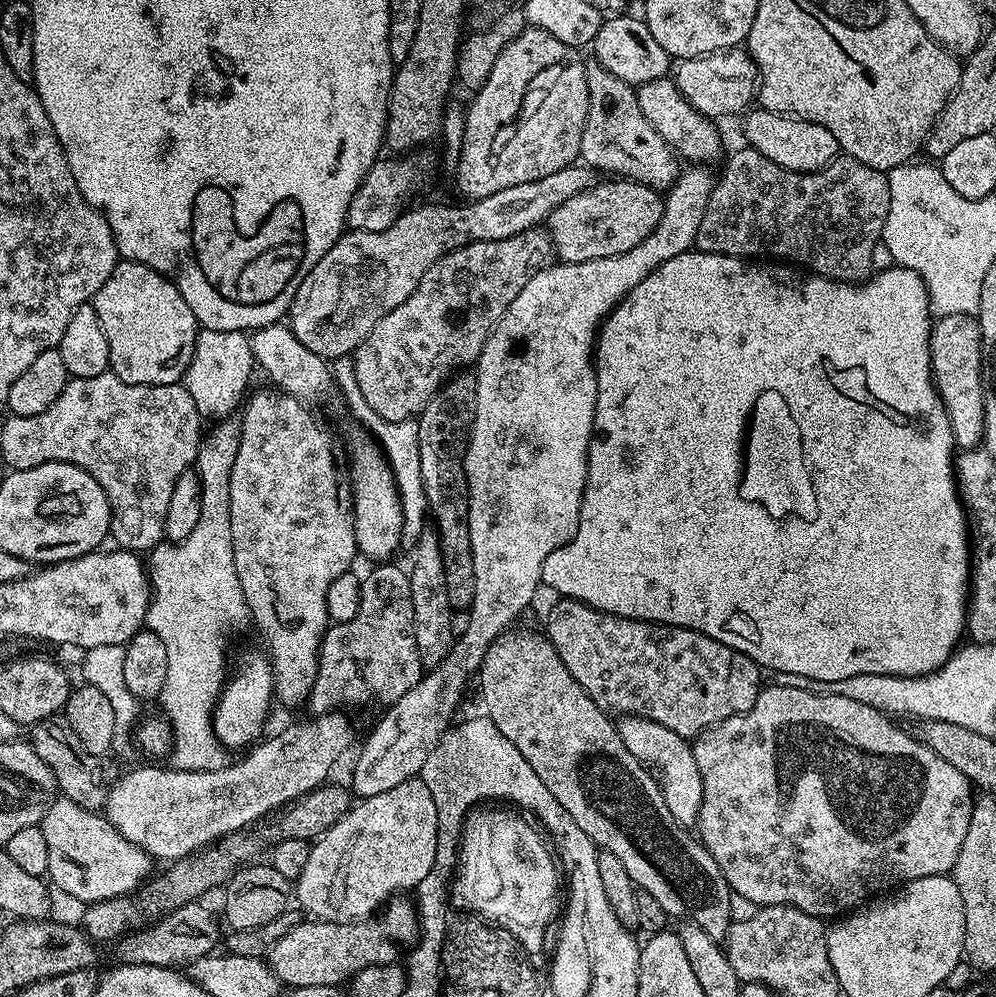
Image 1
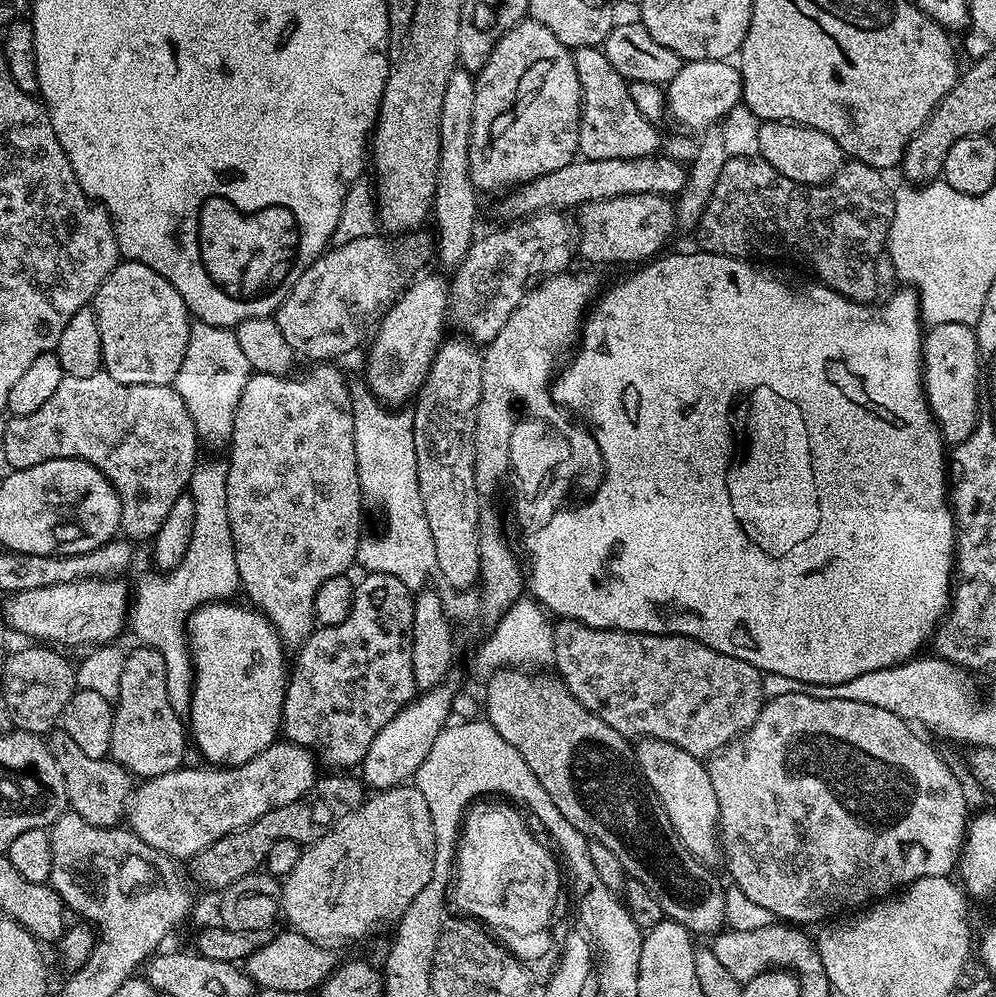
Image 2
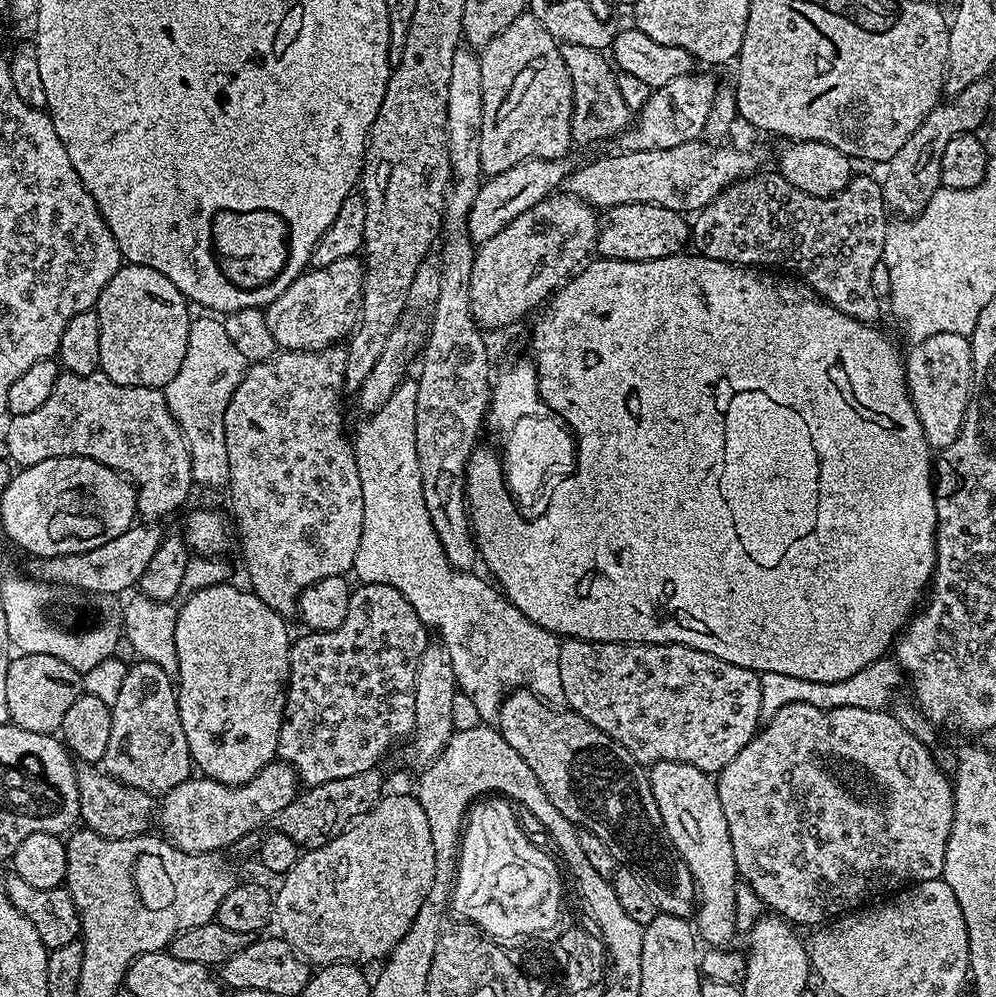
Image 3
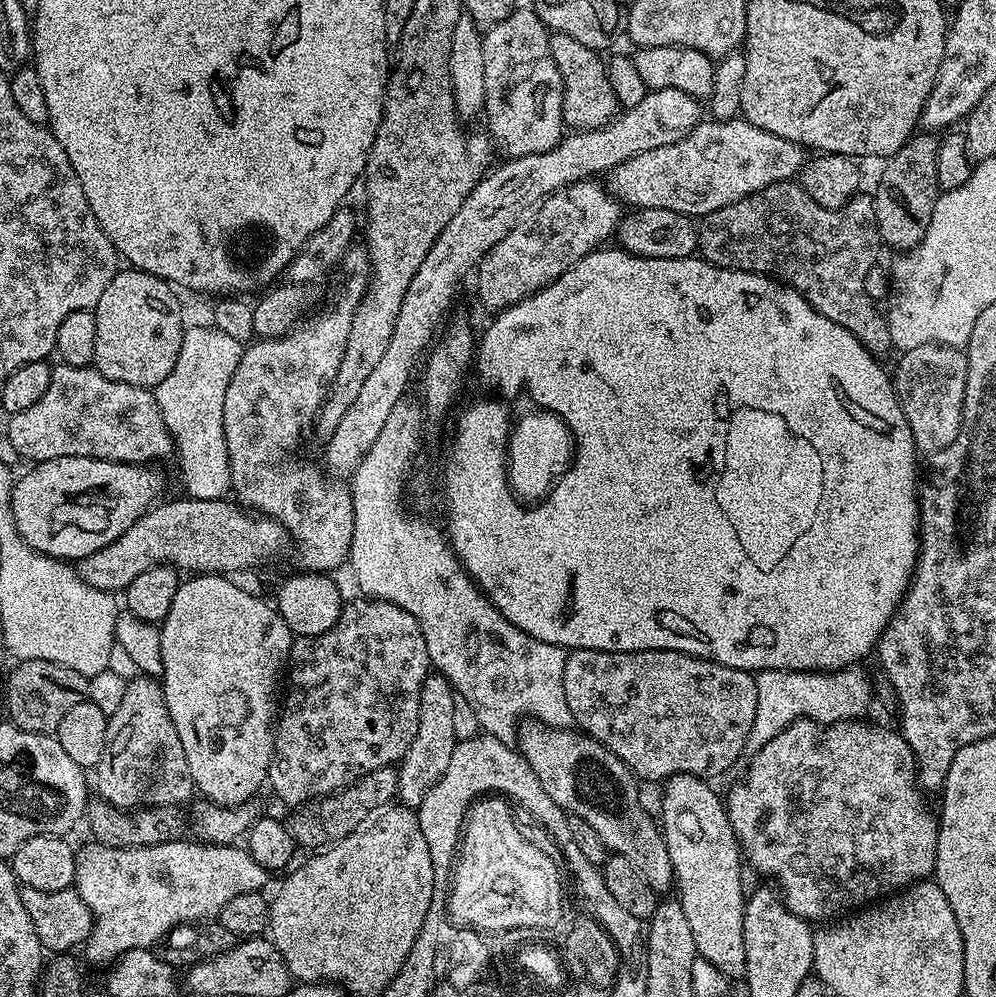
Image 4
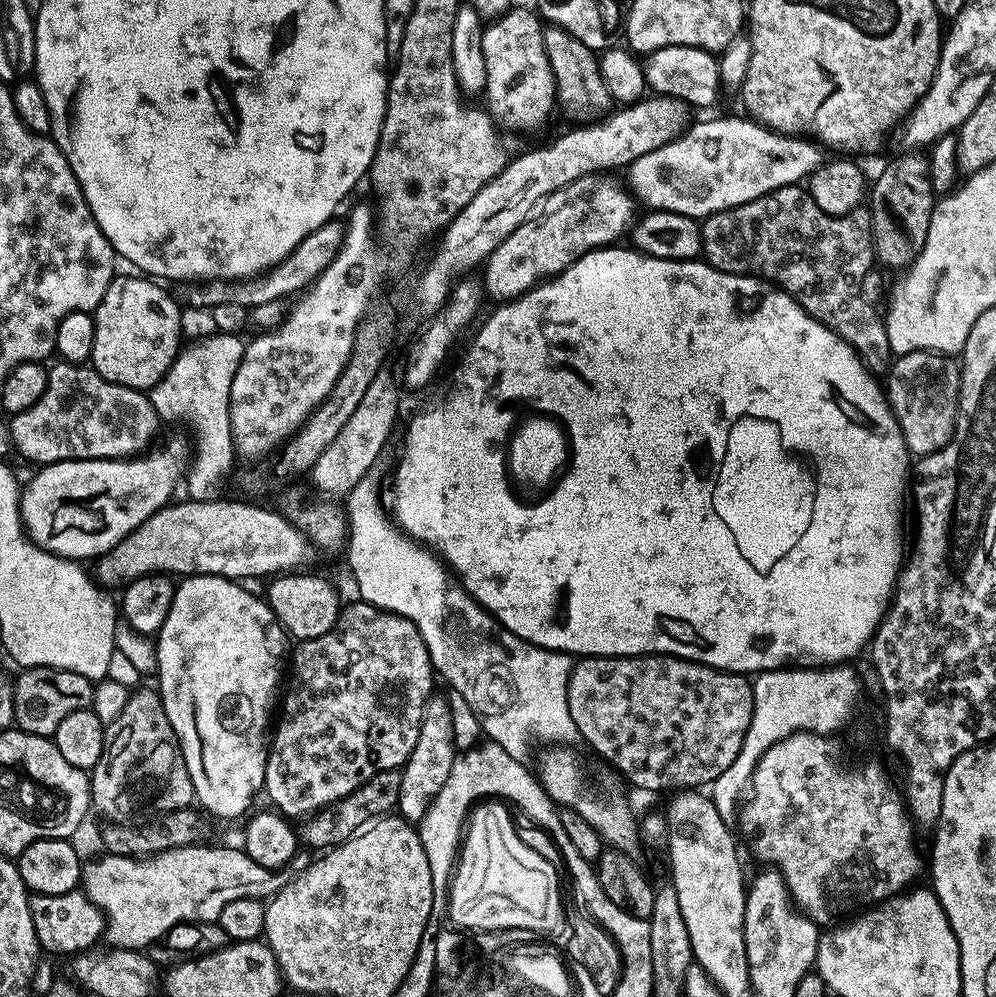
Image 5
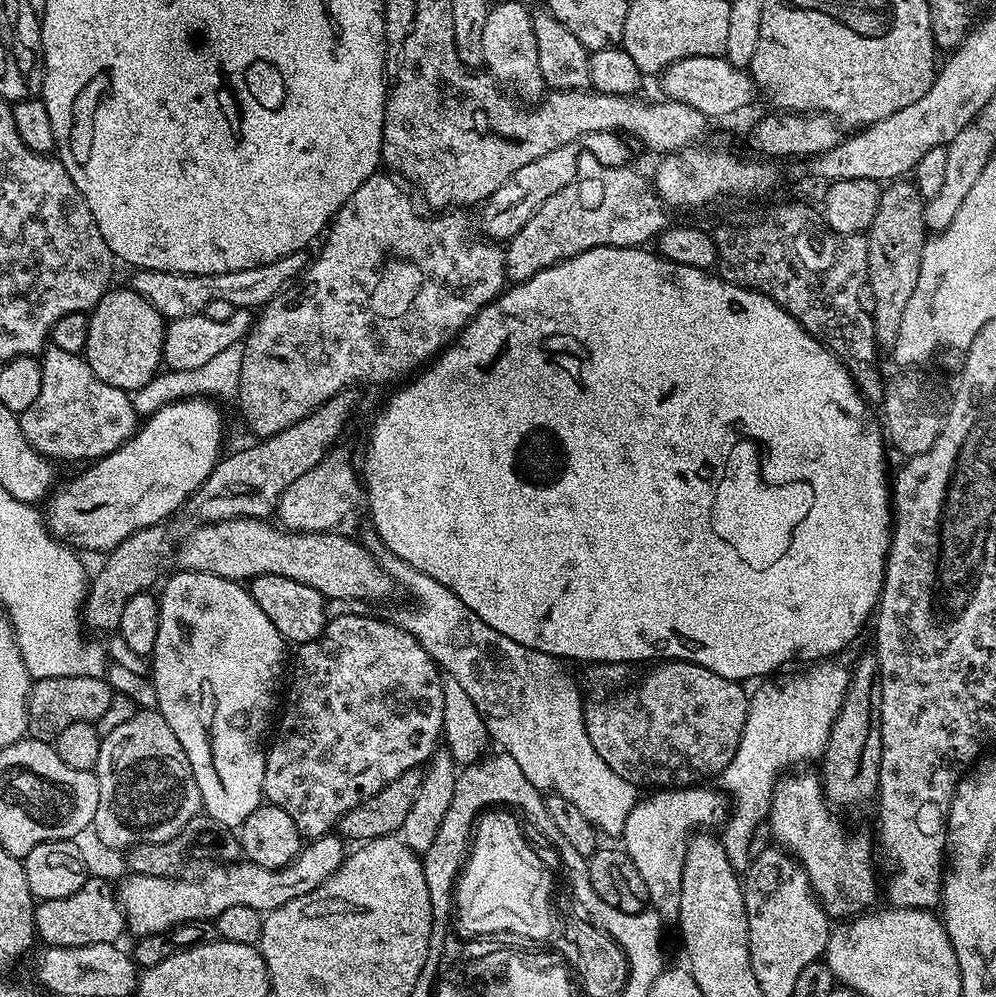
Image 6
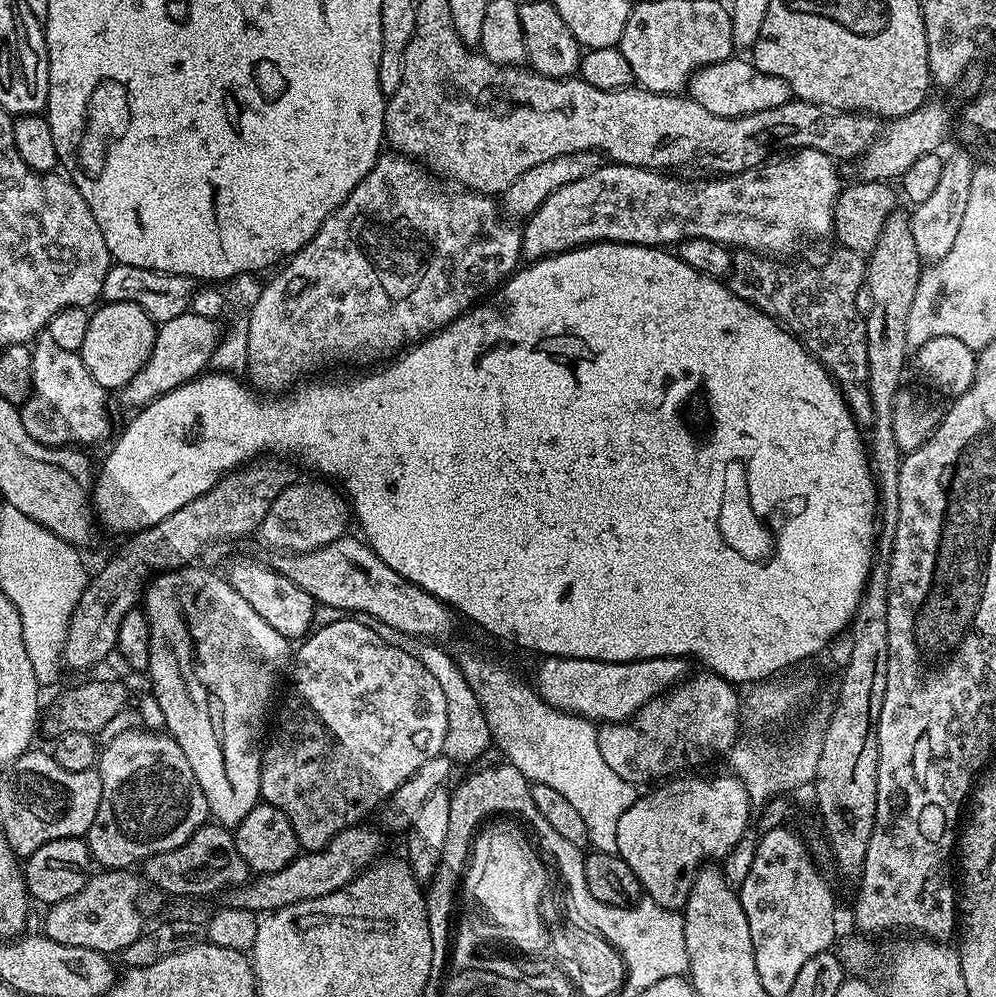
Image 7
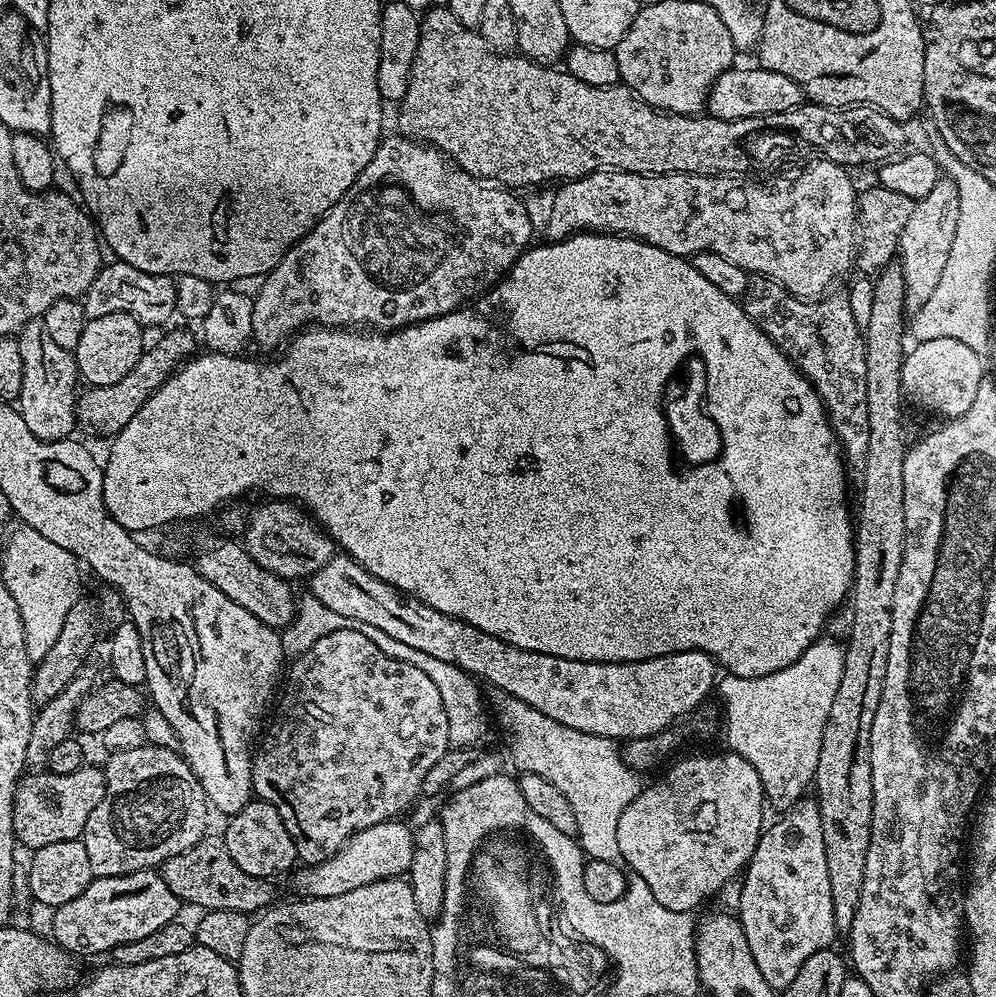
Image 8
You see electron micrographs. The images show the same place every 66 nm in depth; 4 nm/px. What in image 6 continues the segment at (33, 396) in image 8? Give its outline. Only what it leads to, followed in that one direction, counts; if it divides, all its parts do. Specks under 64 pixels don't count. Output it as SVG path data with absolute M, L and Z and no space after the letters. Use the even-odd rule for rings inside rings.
M48 346L42 353L40 365L42 366L42 391L38 394L34 406L30 406L30 410L19 413L19 417L26 442L30 442L30 446L34 446L34 450L41 456L46 456L53 462L59 462L59 460L95 462L101 456L109 456L112 452L116 452L136 433L138 413L132 404L131 395L118 386L110 386L102 382L102 378L98 378L94 370L90 370L83 355Z

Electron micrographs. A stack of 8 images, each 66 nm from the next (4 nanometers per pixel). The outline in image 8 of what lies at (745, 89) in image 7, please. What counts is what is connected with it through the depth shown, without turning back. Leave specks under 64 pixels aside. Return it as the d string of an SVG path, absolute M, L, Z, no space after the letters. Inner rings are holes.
M759 66L740 67L729 68L714 82L708 95L707 115L723 120L741 120L742 118L754 118L766 114L782 114L786 110L805 103L804 91L801 90L798 82L794 82L794 78Z

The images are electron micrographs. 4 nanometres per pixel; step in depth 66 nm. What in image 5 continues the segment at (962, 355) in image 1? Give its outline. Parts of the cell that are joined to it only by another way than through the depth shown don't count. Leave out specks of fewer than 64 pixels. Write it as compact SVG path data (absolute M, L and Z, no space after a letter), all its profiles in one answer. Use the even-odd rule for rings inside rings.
M911 352L893 359L891 368L886 373L886 395L892 407L894 418L902 430L902 438L906 442L909 453L919 458L929 456L948 444L952 431L956 428L956 411L960 397L960 364L951 355L938 352Z

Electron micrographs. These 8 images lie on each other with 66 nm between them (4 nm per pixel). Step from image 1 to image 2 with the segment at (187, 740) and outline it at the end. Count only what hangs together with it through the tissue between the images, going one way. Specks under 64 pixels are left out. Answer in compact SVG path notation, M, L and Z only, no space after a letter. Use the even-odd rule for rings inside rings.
M223 459L204 460L197 463L186 489L187 495L194 498L194 534L190 538L190 550L186 550L186 558L178 562L168 571L161 574L151 570L137 582L134 599L130 604L130 632L137 636L141 645L156 648L164 655L166 662L166 686L170 694L170 702L174 710L181 714L189 711L192 702L192 682L194 669L192 654L188 651L188 634L186 625L188 617L204 604L228 602L233 599L235 592L241 591L238 562L234 562L234 538L230 534L230 518L226 514L226 478L228 466Z

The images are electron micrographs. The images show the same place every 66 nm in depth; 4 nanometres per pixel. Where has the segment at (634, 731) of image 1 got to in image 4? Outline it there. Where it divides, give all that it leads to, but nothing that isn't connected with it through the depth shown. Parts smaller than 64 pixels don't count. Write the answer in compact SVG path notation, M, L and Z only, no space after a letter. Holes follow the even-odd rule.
M682 774L681 776L670 776L663 781L662 788L664 788L664 797L660 800L660 812L664 815L664 824L662 820L662 831L664 840L668 843L670 850L670 860L672 862L672 871L674 873L674 882L680 888L678 899L682 910L686 910L686 922L690 922L690 934L694 934L694 946L699 956L706 958L706 962L710 962L714 966L718 966L718 970L722 970L724 975L728 978L743 977L744 963L746 962L746 950L744 949L744 906L746 903L746 891L744 892L744 884L740 881L740 864L742 868L742 853L740 851L740 844L736 841L734 830L730 826L730 818L728 817L728 810L722 796L719 796L714 789L711 788L707 779L691 776L690 774Z

